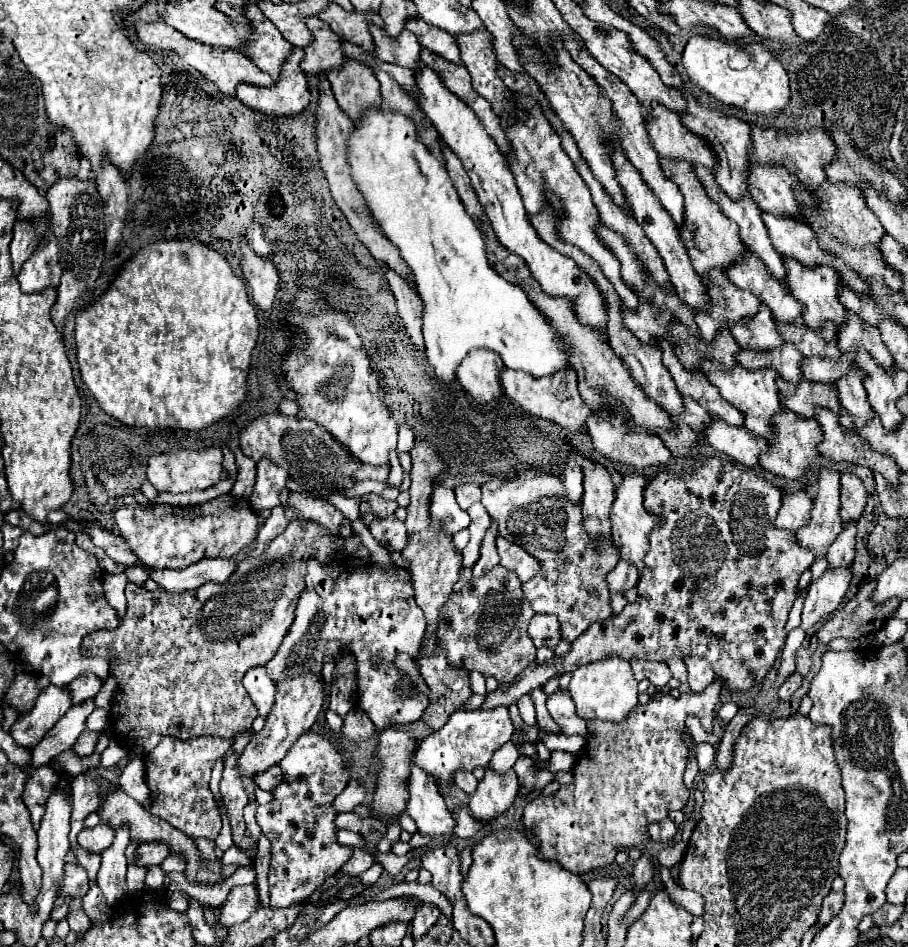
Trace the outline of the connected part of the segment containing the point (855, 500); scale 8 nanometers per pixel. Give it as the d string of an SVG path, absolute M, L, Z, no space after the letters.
M842 472L840 492L842 492L840 516L842 516L844 524L848 524L850 520L858 520L866 506L866 488L864 488L862 480L852 472Z

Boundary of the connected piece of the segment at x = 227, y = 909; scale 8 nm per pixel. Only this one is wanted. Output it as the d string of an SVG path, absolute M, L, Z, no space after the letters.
M248 884L248 886L234 886L228 894L228 898L224 900L222 904L222 910L220 910L220 926L234 926L234 924L240 924L244 920L248 920L248 916L252 916L256 910L256 904L258 904L258 892L256 892L256 886L254 884Z

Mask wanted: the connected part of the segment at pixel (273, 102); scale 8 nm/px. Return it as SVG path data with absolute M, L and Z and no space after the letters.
M294 46L288 60L282 64L278 82L270 88L240 82L236 86L236 98L254 110L272 116L294 116L296 112L302 112L310 100L306 78L300 70L302 58L304 50Z

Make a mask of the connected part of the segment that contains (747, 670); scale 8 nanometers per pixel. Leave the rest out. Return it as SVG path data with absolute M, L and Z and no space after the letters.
M706 458L690 472L678 476L666 470L658 472L658 476L644 488L644 506L650 514L660 516L660 522L648 534L650 550L644 556L644 570L636 586L638 600L626 604L618 616L592 624L572 642L572 648L564 658L554 656L546 664L532 662L512 686L498 686L496 692L486 694L482 708L510 706L530 690L544 688L550 678L612 654L618 654L624 660L638 658L658 662L664 662L670 656L700 656L714 666L716 676L720 676L730 690L750 690L756 682L764 680L766 672L778 658L778 652L786 642L784 624L798 596L798 578L816 558L814 550L798 546L794 532L778 530L774 526L780 500L782 492L764 476L740 470L722 458Z

